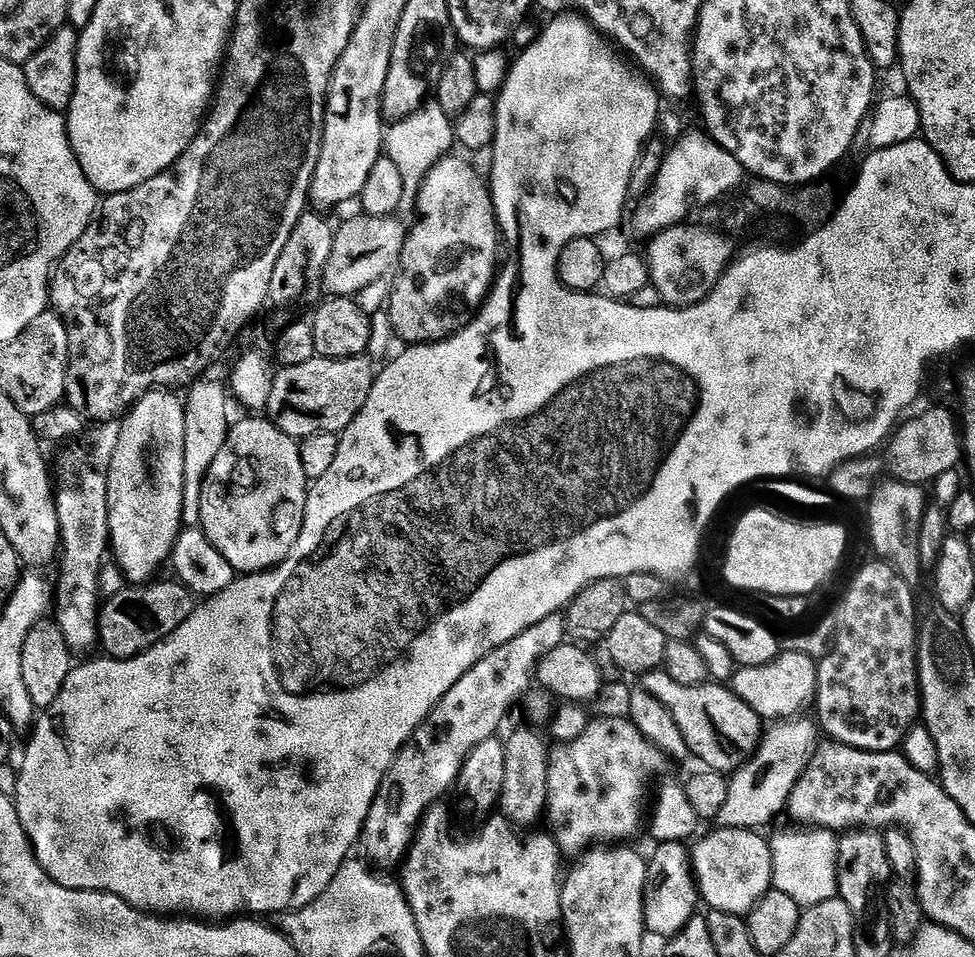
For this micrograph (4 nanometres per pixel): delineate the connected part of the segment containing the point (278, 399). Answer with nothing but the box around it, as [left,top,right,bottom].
[267,356,373,438]

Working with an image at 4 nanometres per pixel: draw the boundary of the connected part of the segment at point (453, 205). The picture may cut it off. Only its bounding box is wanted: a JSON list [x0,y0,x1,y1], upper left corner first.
[388,154,500,346]

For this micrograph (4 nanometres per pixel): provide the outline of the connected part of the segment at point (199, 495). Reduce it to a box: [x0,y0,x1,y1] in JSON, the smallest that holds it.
[183,378,232,528]

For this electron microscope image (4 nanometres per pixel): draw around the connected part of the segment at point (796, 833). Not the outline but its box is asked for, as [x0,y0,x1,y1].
[770,828,840,908]

